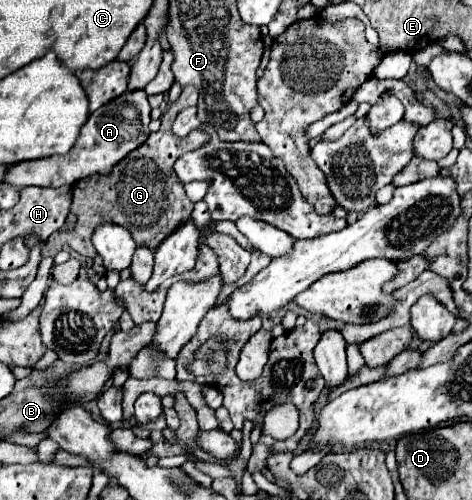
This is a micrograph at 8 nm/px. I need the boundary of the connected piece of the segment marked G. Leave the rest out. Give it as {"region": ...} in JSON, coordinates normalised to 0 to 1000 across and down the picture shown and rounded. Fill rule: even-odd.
{"region":[[[407,170],[388,174],[379,198],[360,210],[356,222],[343,230],[339,262],[322,266],[301,294],[284,298],[267,318],[258,318],[237,338],[233,350],[212,350],[212,354],[195,350],[195,354],[165,362],[153,374],[148,422],[161,426],[161,434],[165,434],[161,454],[157,454],[157,462],[112,466],[89,490],[89,512],[110,510],[114,514],[136,490],[142,490],[178,514],[195,514],[199,454],[208,454],[208,446],[229,446],[229,442],[271,458],[280,478],[288,482],[288,490],[314,494],[326,506],[326,494],[335,494],[335,486],[343,486],[343,478],[352,478],[352,470],[360,470],[360,462],[369,462],[369,454],[381,454],[386,446],[394,446],[394,438],[403,438],[403,422],[407,422],[411,406],[394,394],[390,370],[369,350],[364,330],[381,310],[436,290],[445,272],[434,262],[417,258],[390,278],[381,278],[381,274],[364,270],[360,254],[364,254],[369,234],[381,222],[403,210],[417,210],[419,192],[422,182],[415,174]]]}

